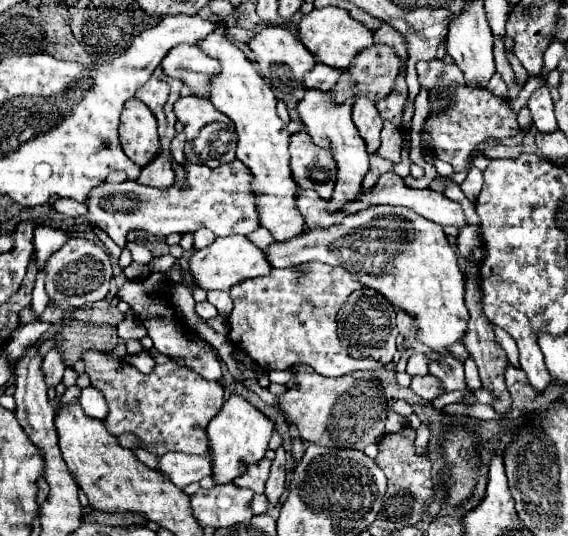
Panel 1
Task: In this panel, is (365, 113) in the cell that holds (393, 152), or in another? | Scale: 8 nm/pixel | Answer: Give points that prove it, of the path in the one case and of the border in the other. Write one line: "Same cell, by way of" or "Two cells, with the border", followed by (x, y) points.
Two cells, with the border (377, 153), (377, 150), (379, 149), (381, 143), (380, 133), (383, 129), (384, 120)

